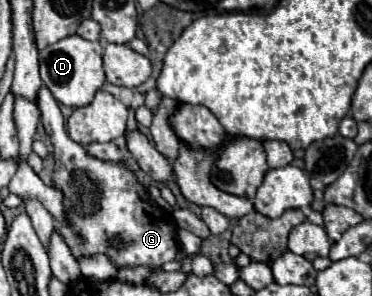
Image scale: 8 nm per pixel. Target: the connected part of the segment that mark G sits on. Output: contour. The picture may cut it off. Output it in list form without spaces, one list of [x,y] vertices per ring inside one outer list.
[[[41,88],[37,106],[41,110],[45,132],[53,144],[53,182],[63,192],[67,218],[63,224],[55,224],[55,230],[63,236],[63,240],[67,240],[71,254],[75,258],[105,254],[115,268],[161,268],[165,262],[175,260],[181,244],[177,240],[177,224],[173,214],[151,204],[147,186],[143,186],[125,164],[91,158],[83,146],[73,142],[65,130],[59,104],[47,88]]]

